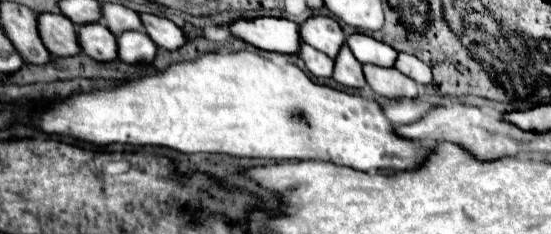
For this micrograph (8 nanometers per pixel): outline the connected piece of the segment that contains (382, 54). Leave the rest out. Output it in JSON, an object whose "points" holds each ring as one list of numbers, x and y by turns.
{"points":[[352,34,348,38,348,46,360,64,376,64,382,68,390,68,394,66,394,60,398,56,398,52,388,44,364,34]]}

